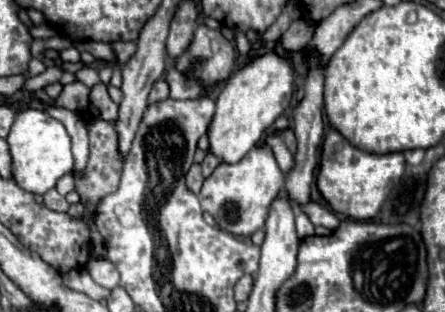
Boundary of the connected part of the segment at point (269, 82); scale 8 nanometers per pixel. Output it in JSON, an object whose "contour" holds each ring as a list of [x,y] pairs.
{"contour":[[[276,51],[254,57],[236,71],[216,97],[216,113],[208,129],[210,151],[226,163],[238,163],[264,135],[264,131],[284,113],[294,95],[294,67],[290,57]]]}

